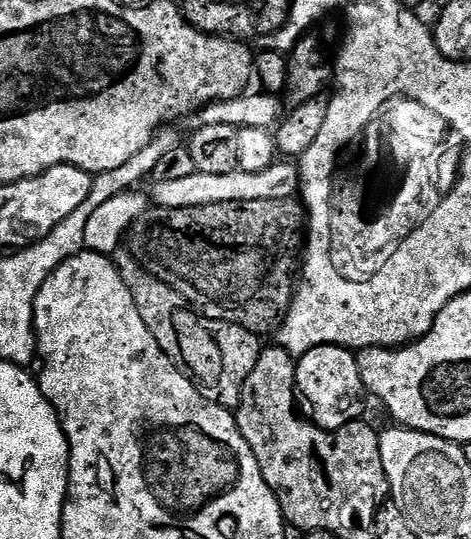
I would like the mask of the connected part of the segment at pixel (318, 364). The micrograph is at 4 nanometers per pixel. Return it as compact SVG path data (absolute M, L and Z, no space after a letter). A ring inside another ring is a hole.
M342 345L313 347L305 356L298 358L295 366L295 387L298 396L307 404L309 420L319 429L340 429L360 420L365 390L358 356Z

